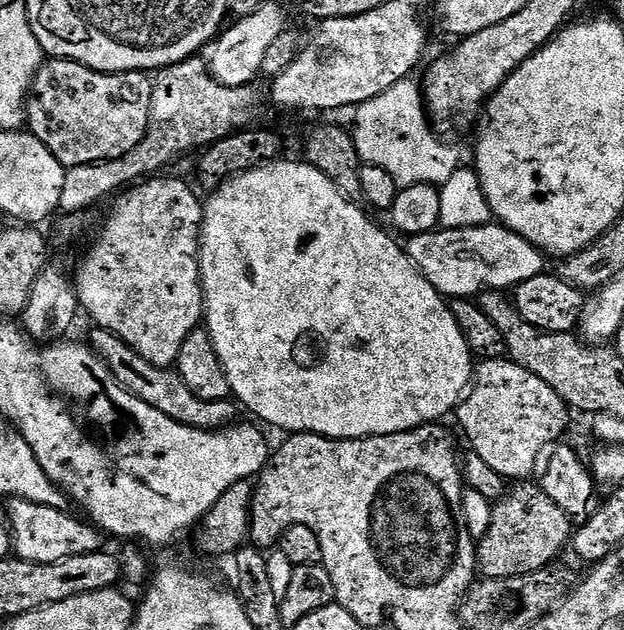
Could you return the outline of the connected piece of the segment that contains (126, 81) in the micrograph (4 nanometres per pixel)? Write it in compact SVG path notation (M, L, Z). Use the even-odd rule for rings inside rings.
M48 58L27 92L26 130L53 153L63 168L116 159L129 153L145 137L151 116L151 85L152 80L142 71L94 71L72 59Z

